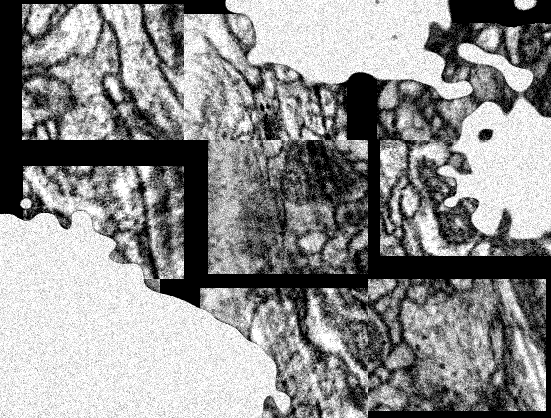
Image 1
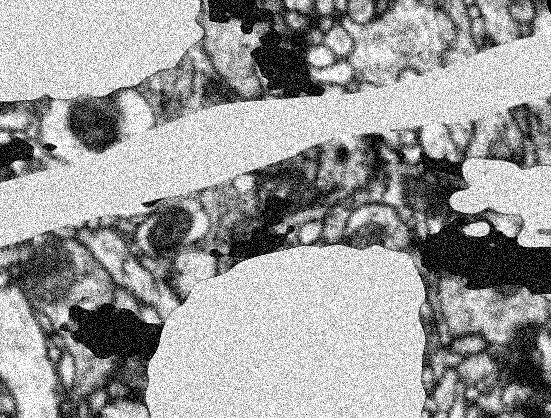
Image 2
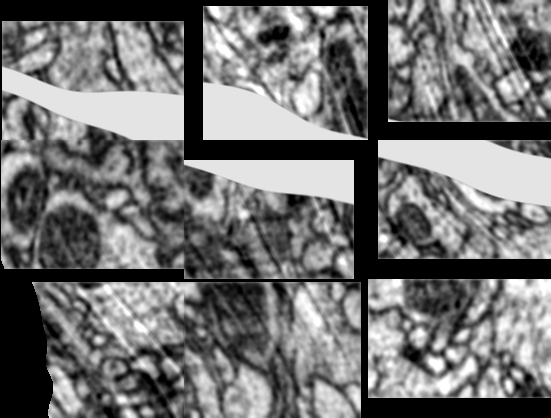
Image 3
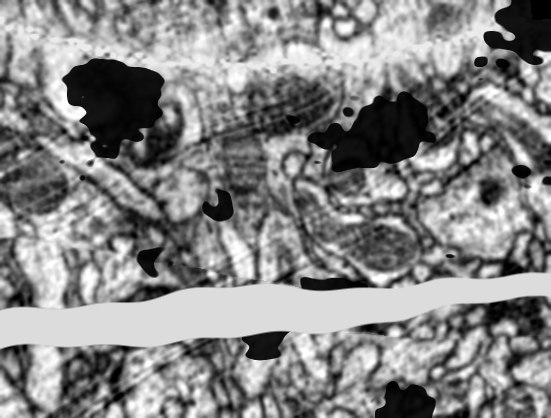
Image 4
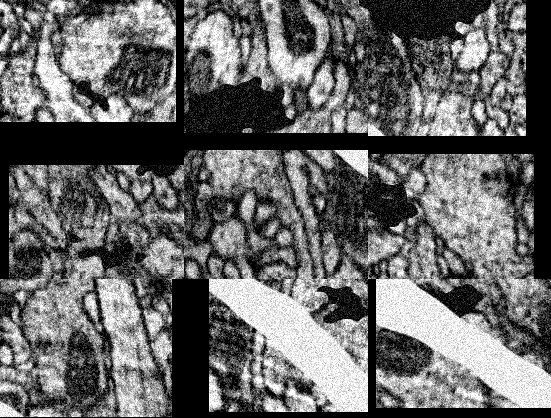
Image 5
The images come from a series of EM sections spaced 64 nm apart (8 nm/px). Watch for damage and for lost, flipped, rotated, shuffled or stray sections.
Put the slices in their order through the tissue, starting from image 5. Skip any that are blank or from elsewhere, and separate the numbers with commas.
5, 3, 1, 4, 2

